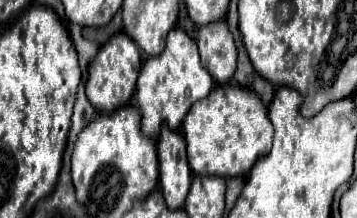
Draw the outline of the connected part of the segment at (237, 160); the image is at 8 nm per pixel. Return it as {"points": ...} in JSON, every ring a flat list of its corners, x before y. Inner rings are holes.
{"points":[[232,83,214,85,210,95,190,107,184,119,188,161,196,175,246,177,250,167,272,147,274,129,258,95]]}

